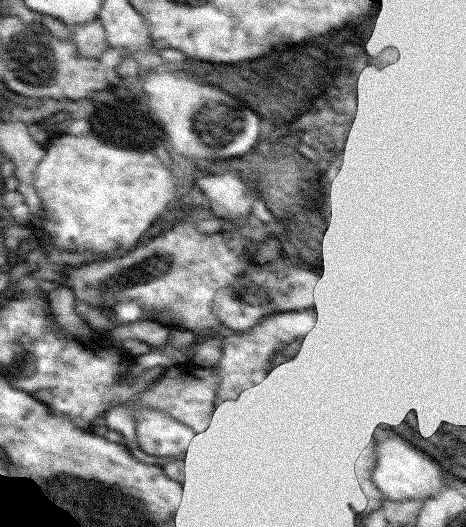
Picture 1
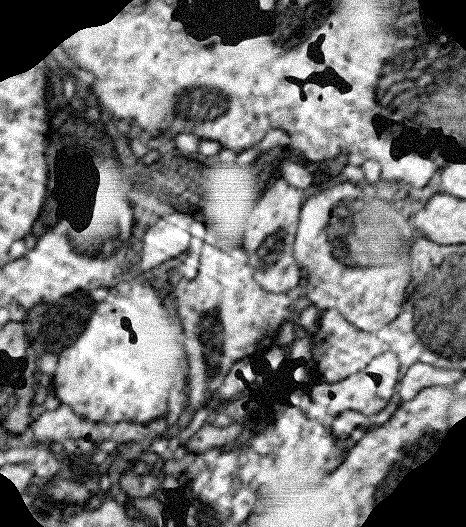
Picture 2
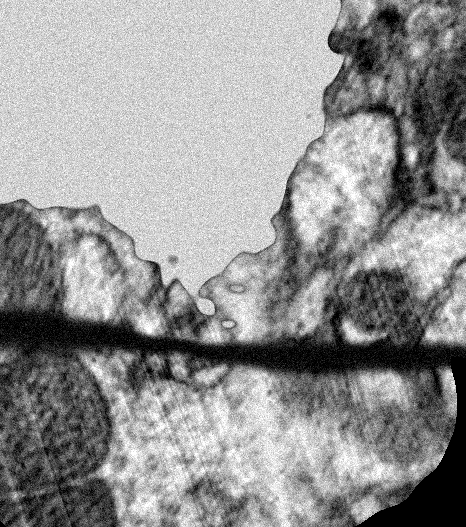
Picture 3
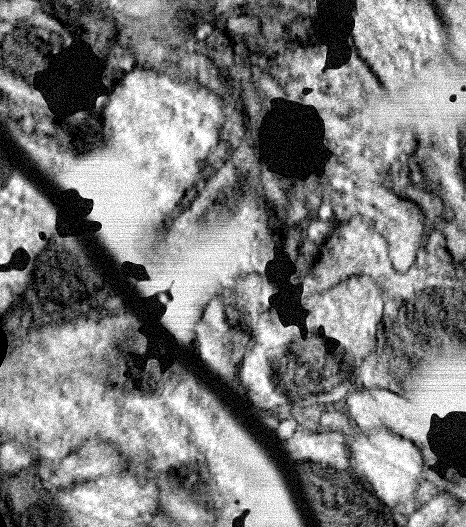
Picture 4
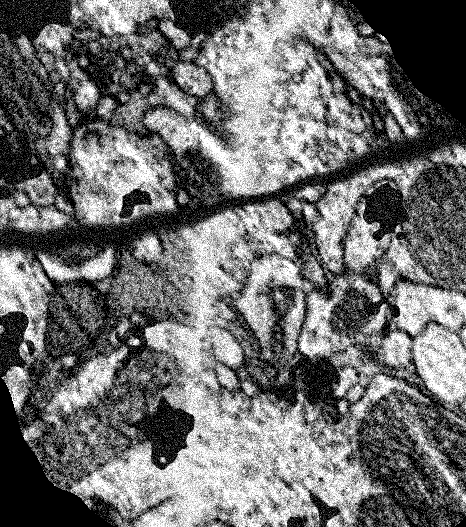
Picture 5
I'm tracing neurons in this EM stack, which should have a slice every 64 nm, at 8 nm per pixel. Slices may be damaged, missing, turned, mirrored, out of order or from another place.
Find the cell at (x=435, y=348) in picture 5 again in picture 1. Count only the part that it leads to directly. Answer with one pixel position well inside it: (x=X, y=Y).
(x=402, y=472)

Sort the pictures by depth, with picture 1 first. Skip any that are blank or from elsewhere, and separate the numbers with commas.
1, 2, 4, 3, 5

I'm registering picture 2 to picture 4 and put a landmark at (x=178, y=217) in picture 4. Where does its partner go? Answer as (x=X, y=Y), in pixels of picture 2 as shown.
(x=177, y=305)

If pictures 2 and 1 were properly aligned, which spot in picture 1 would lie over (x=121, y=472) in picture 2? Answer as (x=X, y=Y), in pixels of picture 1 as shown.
(x=0, y=228)

